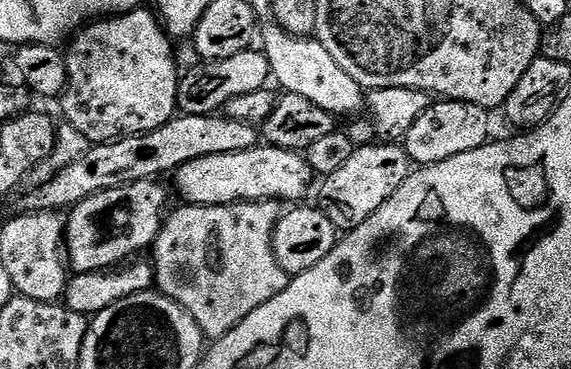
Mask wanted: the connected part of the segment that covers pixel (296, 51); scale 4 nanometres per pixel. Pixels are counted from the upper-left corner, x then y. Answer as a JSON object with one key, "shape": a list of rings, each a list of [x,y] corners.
{"shape":[[[269,24],[263,27],[264,46],[262,52],[268,57],[272,69],[272,78],[281,91],[298,96],[306,96],[326,112],[343,116],[363,111],[366,106],[366,91],[354,81],[342,68],[338,68],[338,60],[326,52],[326,48],[318,40],[309,40],[304,36],[293,36],[280,26]]]}

